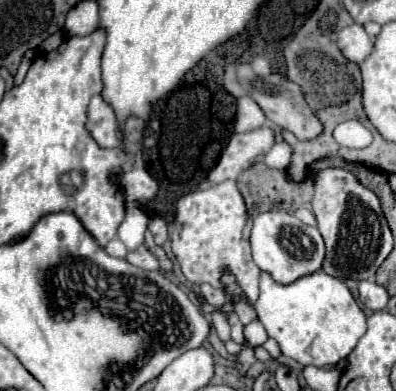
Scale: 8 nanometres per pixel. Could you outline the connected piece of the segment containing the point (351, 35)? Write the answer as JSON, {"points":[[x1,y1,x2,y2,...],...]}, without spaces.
{"points":[[353,23,339,33,337,45,339,45,343,57,357,65,361,65,373,51,373,39,365,33,363,25,359,25,359,23]]}

